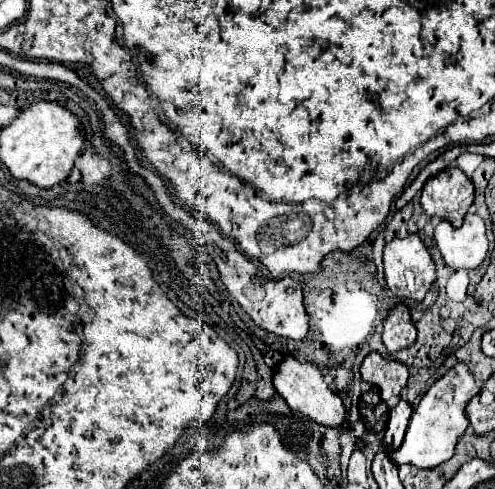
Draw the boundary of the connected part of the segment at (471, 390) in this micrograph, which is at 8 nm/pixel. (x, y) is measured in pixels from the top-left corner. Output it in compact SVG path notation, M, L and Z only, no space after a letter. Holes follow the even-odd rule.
M456 364L448 374L444 374L430 386L430 390L424 394L424 398L412 412L404 442L400 444L400 448L388 450L392 462L412 464L416 468L434 468L450 460L458 438L464 434L464 430L470 424L466 418L466 406L474 396L476 396L476 382L472 374L464 364ZM434 400L438 400L438 406Z

